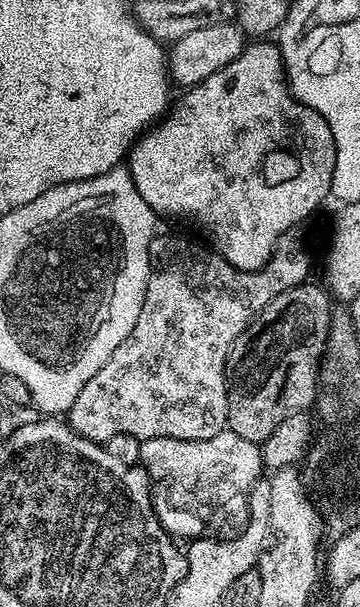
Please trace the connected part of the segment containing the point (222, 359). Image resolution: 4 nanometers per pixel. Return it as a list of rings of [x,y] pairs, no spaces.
[[[296,227],[284,232],[273,256],[258,272],[239,270],[228,264],[220,252],[209,246],[204,248],[193,240],[154,235],[151,256],[155,267],[149,277],[139,322],[135,322],[131,334],[119,342],[115,354],[103,362],[103,370],[79,390],[79,398],[75,398],[67,413],[69,425],[79,435],[98,442],[106,442],[115,435],[134,436],[140,441],[151,438],[198,440],[215,438],[215,434],[226,431],[229,419],[225,367],[229,348],[254,316],[279,293],[310,279],[313,256],[301,231]]]

